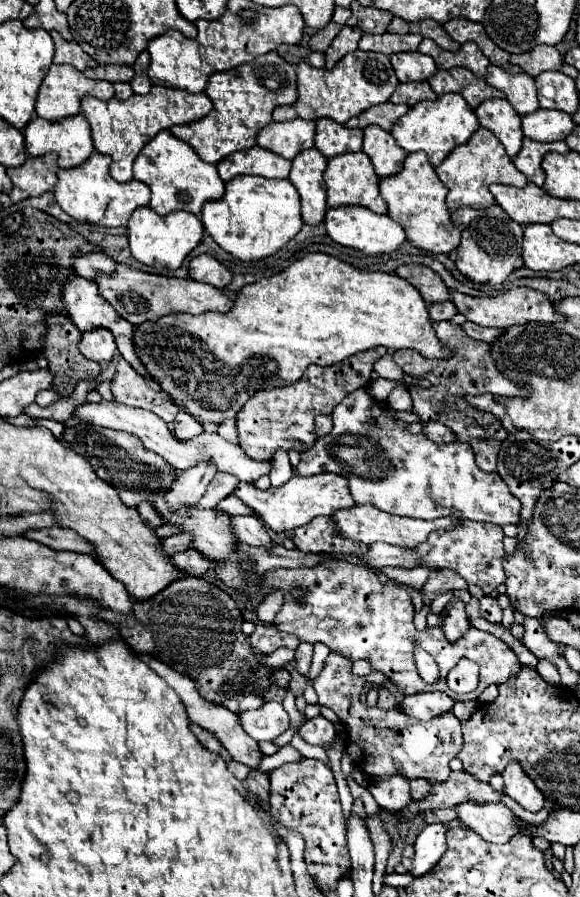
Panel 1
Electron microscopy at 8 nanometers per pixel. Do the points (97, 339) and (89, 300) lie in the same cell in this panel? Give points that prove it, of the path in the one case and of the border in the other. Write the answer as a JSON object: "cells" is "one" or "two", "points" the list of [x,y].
{"cells":"two","points":[[82,332],[90,331],[96,329],[97,327],[106,327],[109,331],[111,331],[113,337],[115,338],[118,354]]}

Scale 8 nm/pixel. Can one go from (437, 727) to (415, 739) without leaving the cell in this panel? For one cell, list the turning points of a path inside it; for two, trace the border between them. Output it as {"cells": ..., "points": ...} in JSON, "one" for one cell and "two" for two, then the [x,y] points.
{"cells":"one","points":[[431,731]]}

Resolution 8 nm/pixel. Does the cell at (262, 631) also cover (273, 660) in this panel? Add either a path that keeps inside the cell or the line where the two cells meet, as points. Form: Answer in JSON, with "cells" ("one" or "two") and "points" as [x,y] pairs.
{"cells":"two","points":[[266,656],[270,655],[271,653],[274,653],[277,649],[280,648],[291,648],[295,650]]}

